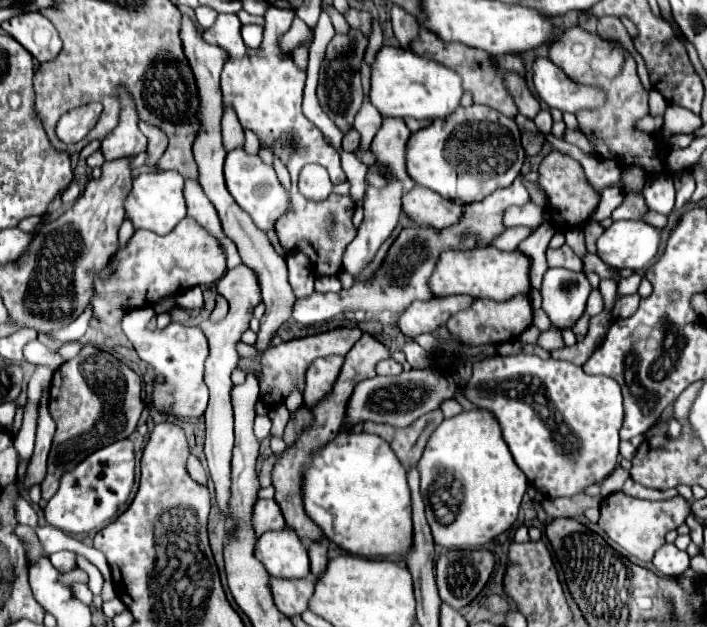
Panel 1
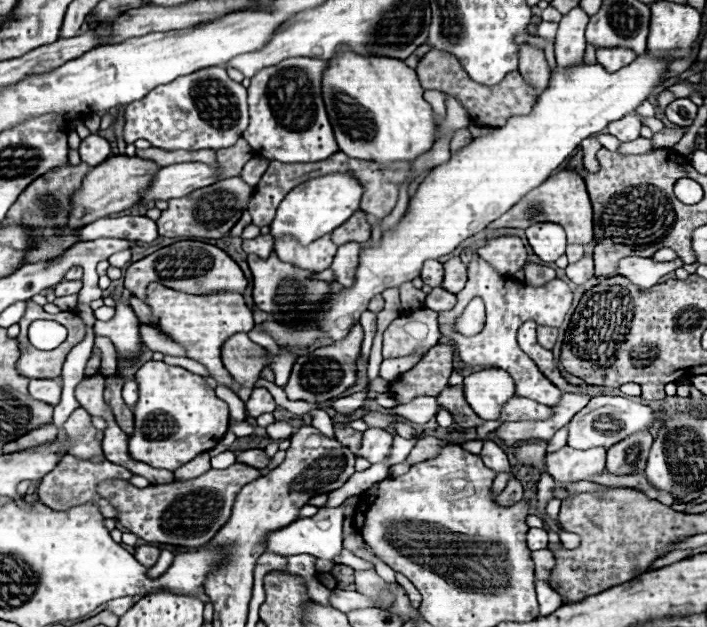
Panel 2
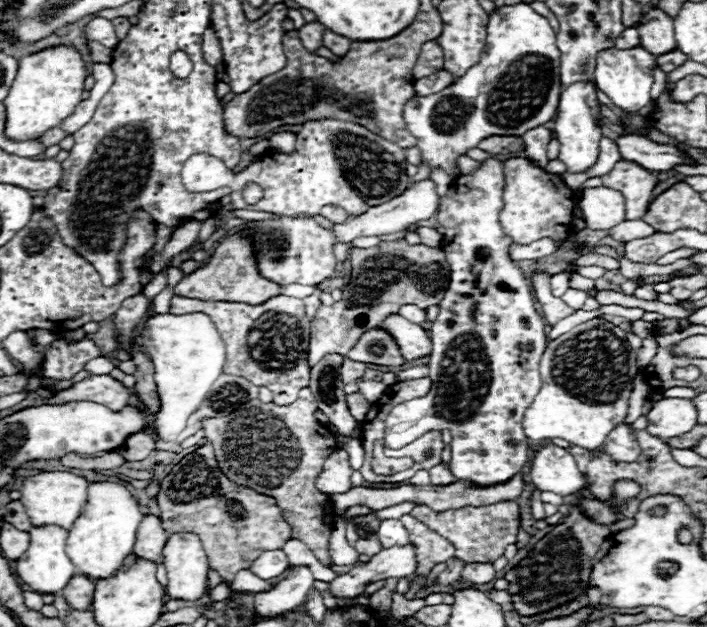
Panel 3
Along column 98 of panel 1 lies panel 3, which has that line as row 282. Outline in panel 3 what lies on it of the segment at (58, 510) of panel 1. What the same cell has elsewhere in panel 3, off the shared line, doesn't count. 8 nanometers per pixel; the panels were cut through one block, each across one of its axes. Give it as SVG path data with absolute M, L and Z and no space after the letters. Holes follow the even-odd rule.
M496 156L480 162L474 174L460 174L452 180L446 196L440 198L436 212L438 224L444 228L442 250L450 264L450 284L444 300L438 304L440 312L430 328L432 354L430 354L430 392L422 398L414 398L392 408L386 418L384 446L402 448L424 432L450 430L450 472L458 480L468 480L474 486L494 486L508 482L518 474L530 454L530 442L522 428L526 408L534 402L542 388L540 380L540 358L546 350L546 324L536 310L536 300L530 282L524 278L514 262L508 262L510 238L504 236L498 222L498 214L504 206L504 162Z

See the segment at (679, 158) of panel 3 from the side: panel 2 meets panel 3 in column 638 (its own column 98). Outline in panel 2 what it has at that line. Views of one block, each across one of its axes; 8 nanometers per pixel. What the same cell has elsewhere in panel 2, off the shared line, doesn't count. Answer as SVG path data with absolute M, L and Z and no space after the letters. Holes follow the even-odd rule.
M90 134L88 138L82 140L78 152L80 152L82 162L86 162L90 166L98 166L98 164L102 164L104 160L110 158L110 144L102 136Z

